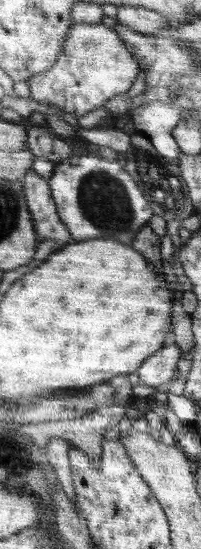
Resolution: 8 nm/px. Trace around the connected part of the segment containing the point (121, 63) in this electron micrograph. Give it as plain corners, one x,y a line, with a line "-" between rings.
73,24
63,51
52,69
26,80
33,101
50,102
78,119
88,111
103,107
117,95
126,93
140,72
140,63
129,51
121,35
104,24

